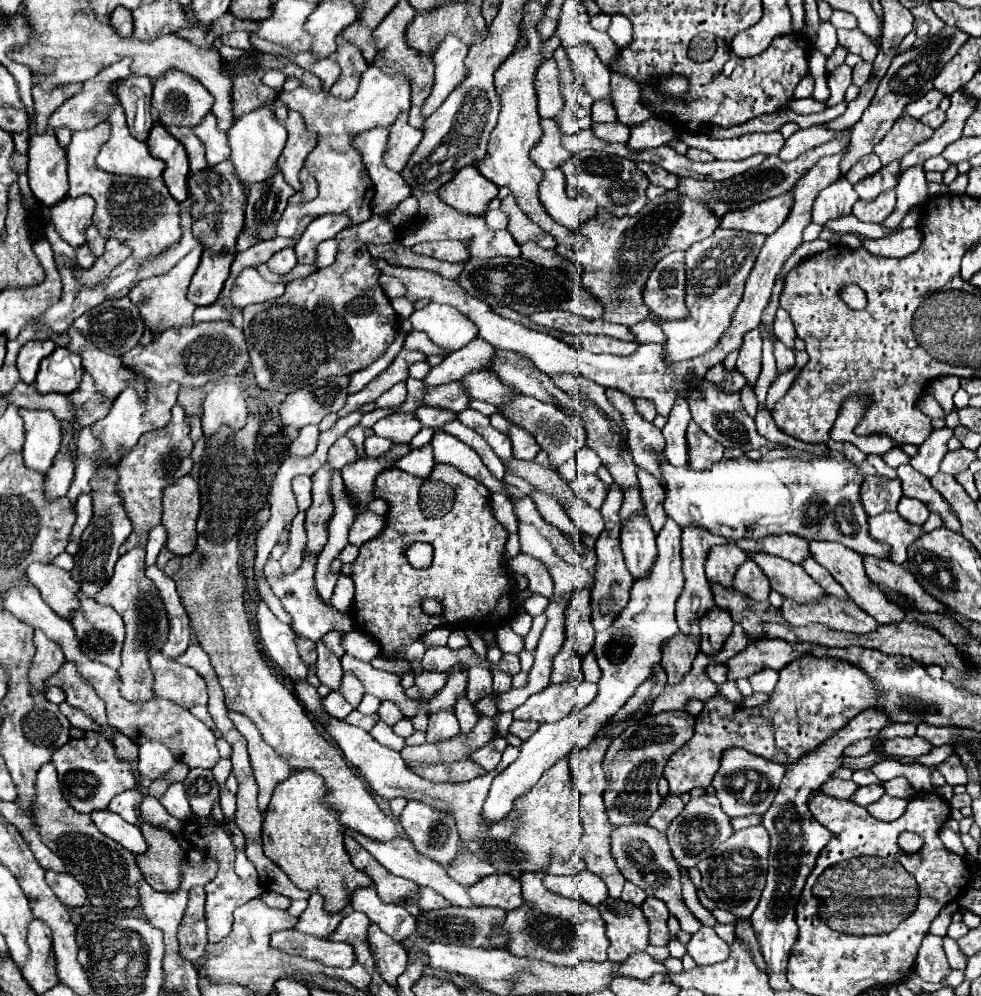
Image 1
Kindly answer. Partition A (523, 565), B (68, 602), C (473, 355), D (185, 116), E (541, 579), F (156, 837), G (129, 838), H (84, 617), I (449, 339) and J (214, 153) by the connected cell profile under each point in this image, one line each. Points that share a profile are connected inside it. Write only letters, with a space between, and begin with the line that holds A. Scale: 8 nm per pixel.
A E
B
C
D
F
G
H
I
J

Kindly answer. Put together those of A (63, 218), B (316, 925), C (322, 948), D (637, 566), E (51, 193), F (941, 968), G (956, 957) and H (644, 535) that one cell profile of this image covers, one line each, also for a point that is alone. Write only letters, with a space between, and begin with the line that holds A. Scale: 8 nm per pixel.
A
B
C
D H
E
F
G

